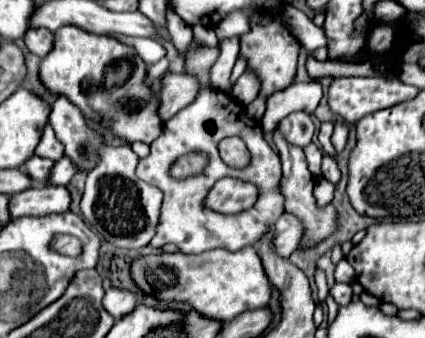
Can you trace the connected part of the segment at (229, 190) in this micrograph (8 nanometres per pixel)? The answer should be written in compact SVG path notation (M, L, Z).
M222 178L210 190L206 204L216 212L242 212L258 200L258 188L244 180Z

